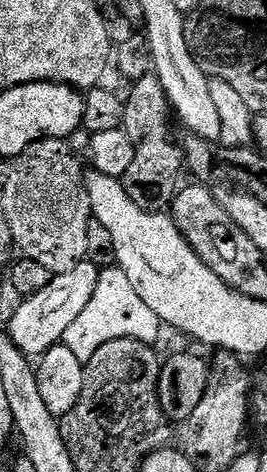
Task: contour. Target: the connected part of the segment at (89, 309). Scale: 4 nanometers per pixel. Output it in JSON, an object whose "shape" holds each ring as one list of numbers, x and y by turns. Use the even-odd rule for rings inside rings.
{"shape":[[103,268,99,272,97,292,93,292,93,300,89,300,89,305,81,311,81,316,73,320,69,332,65,332,62,345,67,346,69,352,77,356,77,360,86,363,93,360,93,352,97,352,101,344,109,344,109,340,132,338,148,344,158,343,159,329,159,318,153,308,149,308,149,304,137,296,137,288,129,284,129,276,125,276,125,272,118,268]]}

